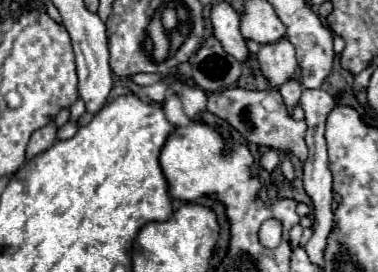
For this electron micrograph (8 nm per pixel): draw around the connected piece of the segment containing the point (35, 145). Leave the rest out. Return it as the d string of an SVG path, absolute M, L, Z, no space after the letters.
M50 120L46 126L38 128L38 130L30 136L30 142L28 142L28 146L26 146L26 156L28 156L28 160L34 158L36 154L40 154L42 150L48 150L48 148L56 142L56 132L58 132L58 128L56 128L54 120Z

